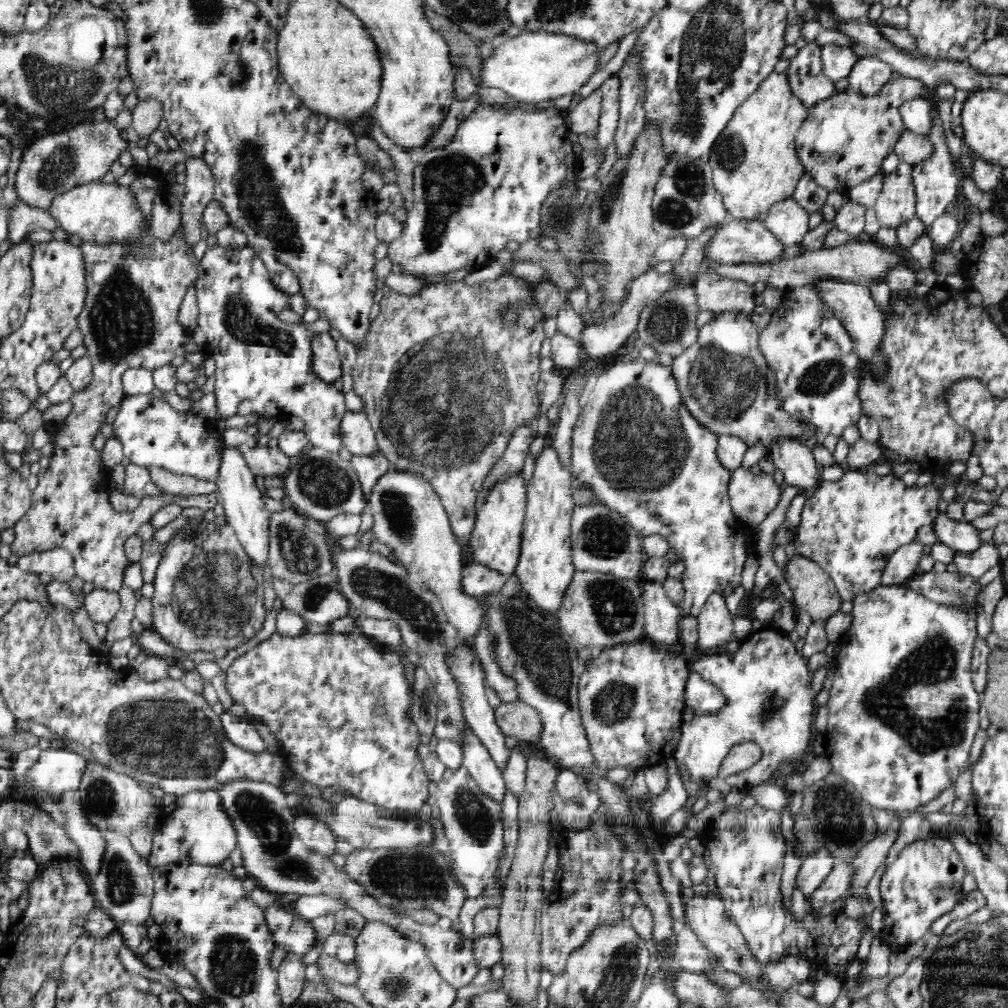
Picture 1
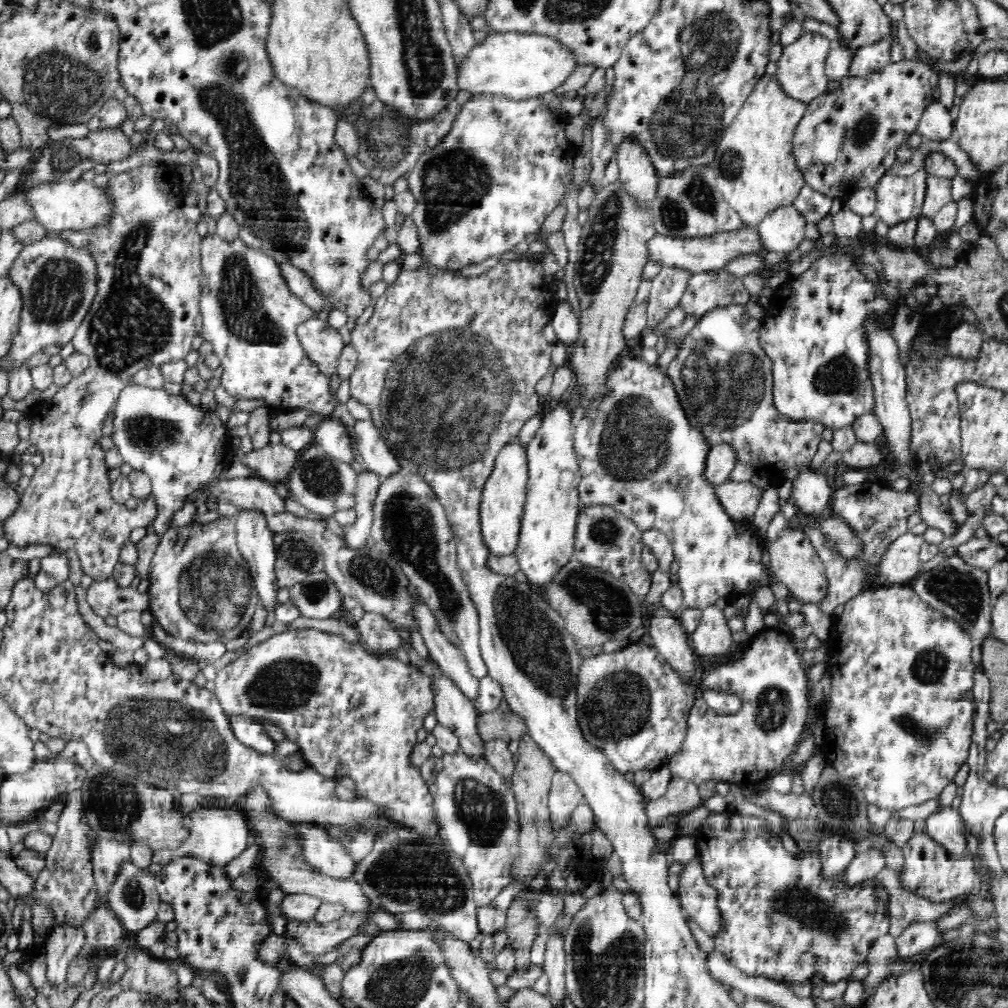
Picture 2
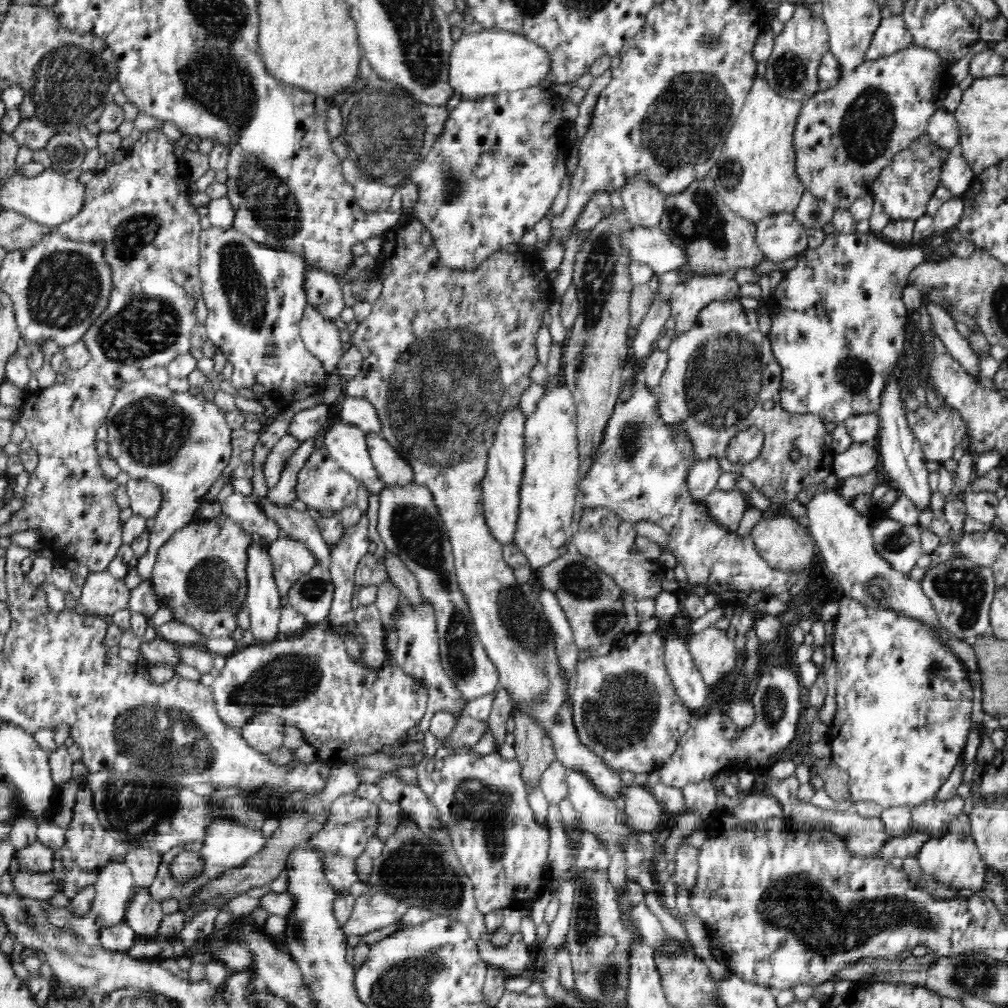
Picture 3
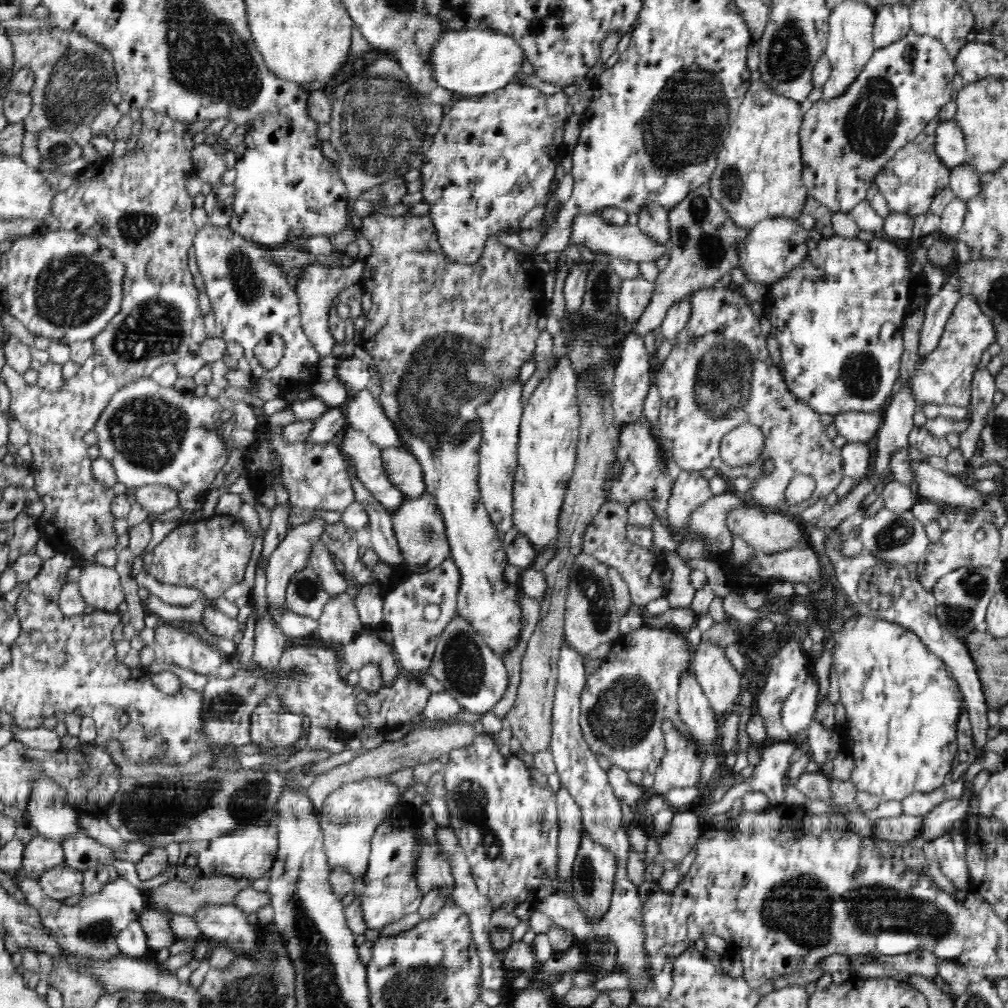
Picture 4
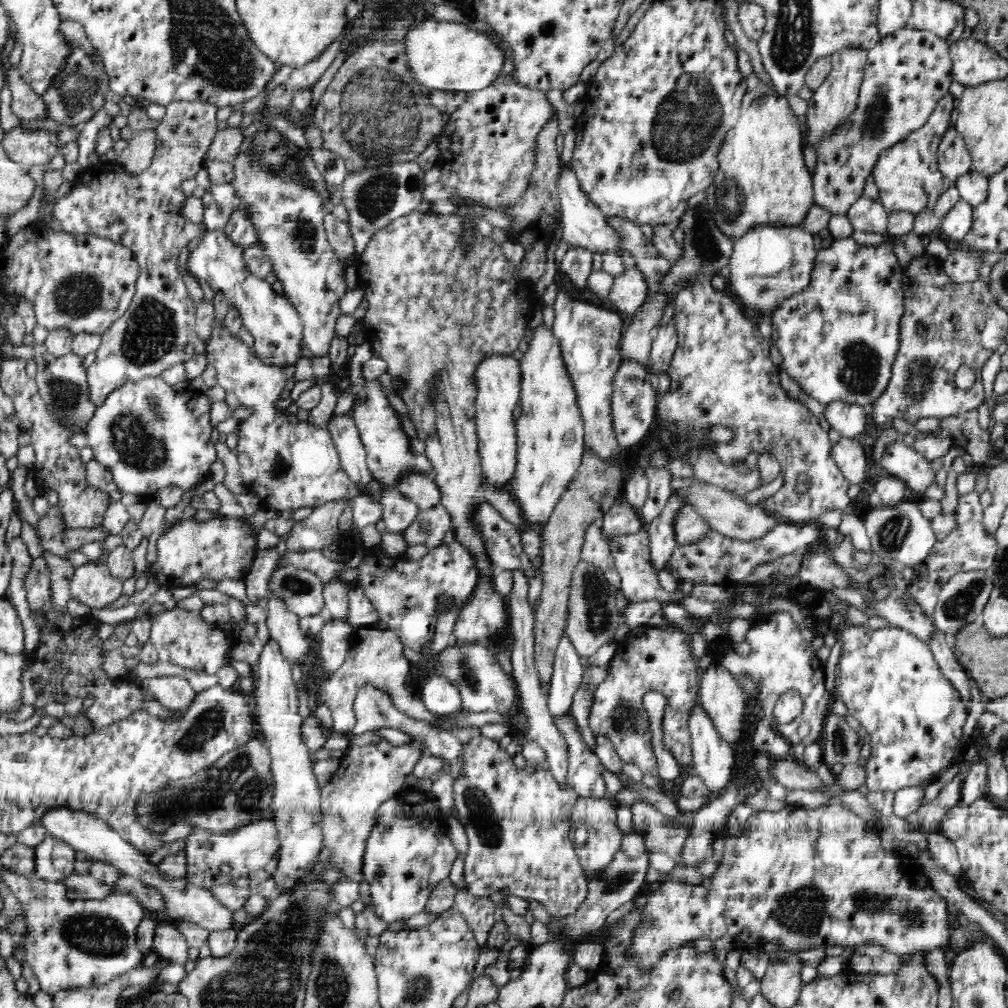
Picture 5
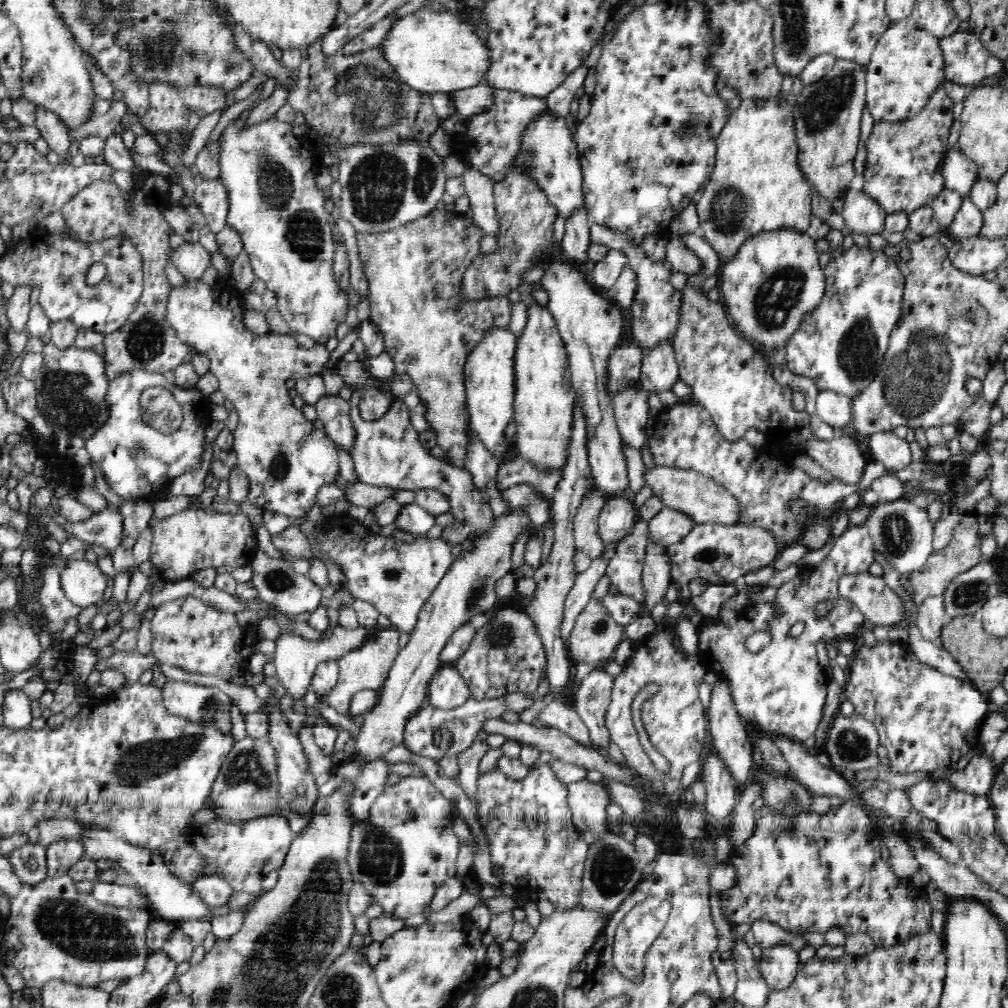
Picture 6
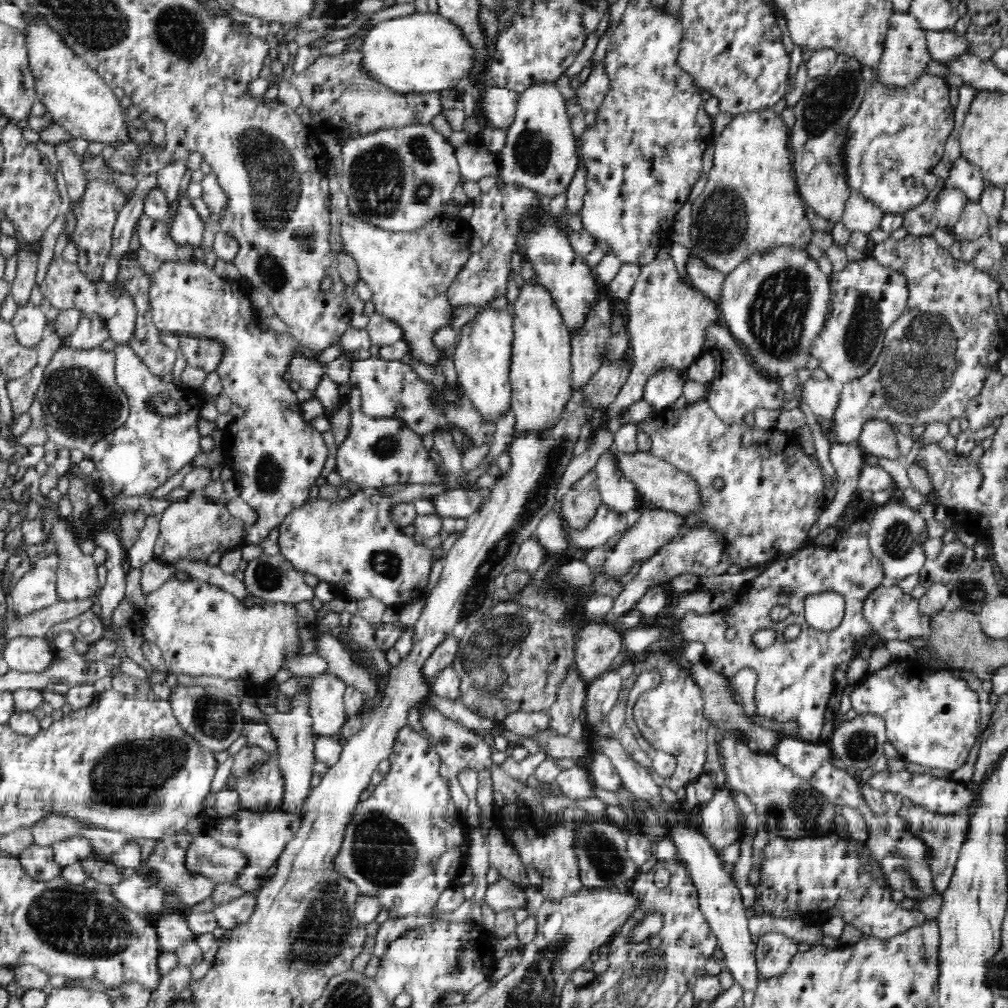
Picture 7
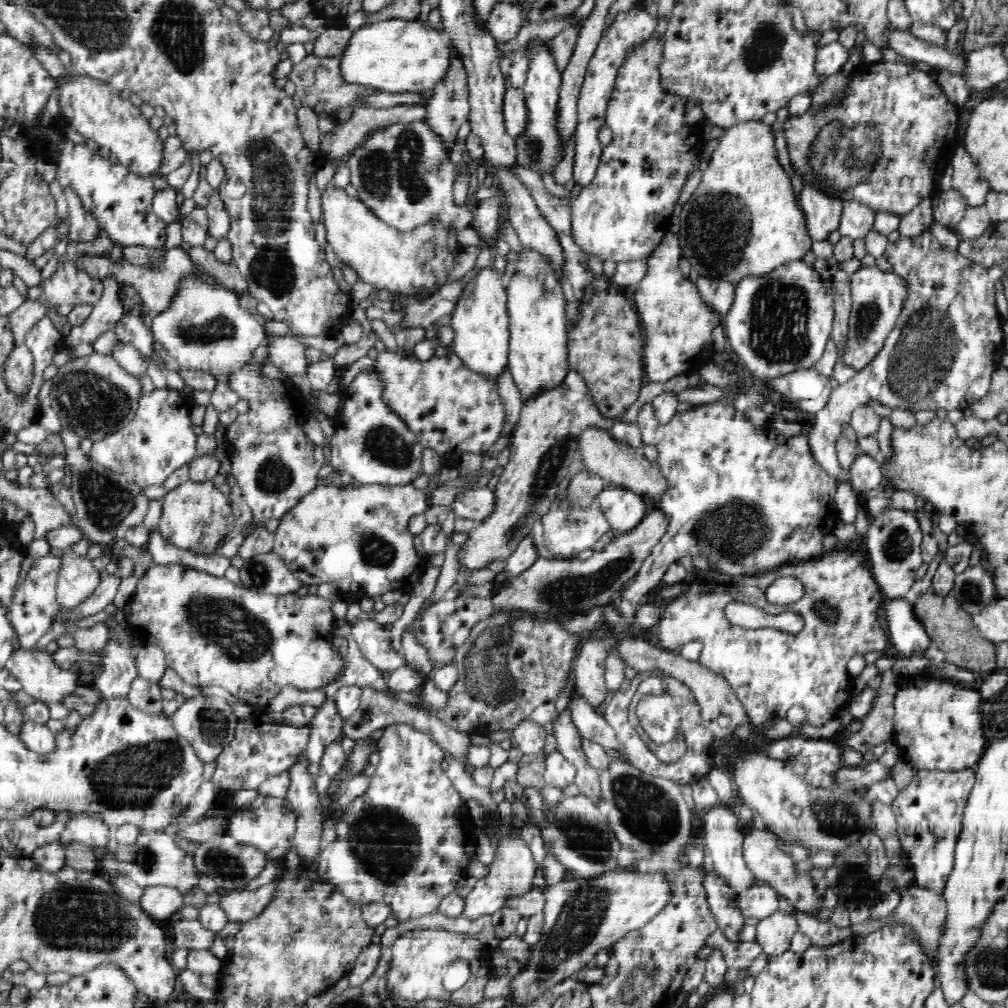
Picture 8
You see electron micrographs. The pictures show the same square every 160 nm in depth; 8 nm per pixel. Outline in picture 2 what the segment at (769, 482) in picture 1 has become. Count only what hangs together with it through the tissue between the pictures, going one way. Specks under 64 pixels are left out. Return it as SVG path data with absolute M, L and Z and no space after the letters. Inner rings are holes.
M731 482L715 486L715 494L725 512L735 522L751 523L762 497L763 489L752 482Z

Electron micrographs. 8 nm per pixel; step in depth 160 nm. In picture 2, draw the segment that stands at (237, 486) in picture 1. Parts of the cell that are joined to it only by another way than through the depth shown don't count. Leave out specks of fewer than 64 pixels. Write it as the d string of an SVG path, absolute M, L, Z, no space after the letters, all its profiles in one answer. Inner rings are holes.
M240 509L236 517L237 546L240 555L248 565L251 582L254 591L258 595L259 607L264 608L267 613L274 612L279 605L276 599L276 592L279 589L275 575L276 548L273 540L273 533L268 527L266 516L258 510Z

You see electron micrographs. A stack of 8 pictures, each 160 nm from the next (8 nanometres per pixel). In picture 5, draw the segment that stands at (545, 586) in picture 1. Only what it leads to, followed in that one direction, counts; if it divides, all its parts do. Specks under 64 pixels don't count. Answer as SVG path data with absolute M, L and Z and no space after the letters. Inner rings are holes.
M553 331L536 332L529 345L530 350L524 353L519 364L522 380L518 403L522 411L515 420L517 466L509 492L518 501L528 526L544 529L581 466L585 452L584 425L576 391Z

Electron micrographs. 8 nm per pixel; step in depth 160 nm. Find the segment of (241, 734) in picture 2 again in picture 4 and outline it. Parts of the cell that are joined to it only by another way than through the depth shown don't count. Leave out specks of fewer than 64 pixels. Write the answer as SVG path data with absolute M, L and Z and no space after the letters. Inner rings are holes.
M262 700L251 714L251 742L264 749L282 751L296 744L302 735L302 716L276 713Z

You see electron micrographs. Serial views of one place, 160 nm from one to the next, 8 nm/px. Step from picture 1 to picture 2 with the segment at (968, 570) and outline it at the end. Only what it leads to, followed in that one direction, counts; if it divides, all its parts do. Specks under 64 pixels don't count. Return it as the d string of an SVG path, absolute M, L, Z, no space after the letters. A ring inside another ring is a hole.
M989 536L972 537L966 544L960 544L956 548L958 556L964 562L985 571L998 562L998 550L1000 550L1000 544Z

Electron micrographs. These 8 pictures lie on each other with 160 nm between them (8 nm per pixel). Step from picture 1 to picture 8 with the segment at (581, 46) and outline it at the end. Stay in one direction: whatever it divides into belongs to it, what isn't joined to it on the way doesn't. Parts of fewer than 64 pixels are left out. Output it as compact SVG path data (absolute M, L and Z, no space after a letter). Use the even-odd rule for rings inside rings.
M384 20L364 24L354 32L340 57L340 74L344 81L382 92L418 92L432 90L450 67L451 40L429 22L419 20Z

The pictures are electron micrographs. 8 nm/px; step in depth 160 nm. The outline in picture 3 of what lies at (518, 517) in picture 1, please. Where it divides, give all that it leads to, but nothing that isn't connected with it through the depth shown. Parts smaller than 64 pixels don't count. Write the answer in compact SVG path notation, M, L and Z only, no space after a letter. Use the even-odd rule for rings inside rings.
M511 407L502 414L498 428L494 432L494 442L488 450L487 472L481 483L484 517L490 533L498 543L502 544L502 547L515 541L519 516L519 491L525 470L524 424L525 416L520 407Z

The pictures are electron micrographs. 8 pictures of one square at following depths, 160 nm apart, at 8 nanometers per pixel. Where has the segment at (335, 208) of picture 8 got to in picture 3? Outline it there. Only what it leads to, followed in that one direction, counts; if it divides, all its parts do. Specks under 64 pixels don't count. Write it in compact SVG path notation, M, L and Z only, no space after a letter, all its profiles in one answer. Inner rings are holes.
M413 217L402 226L393 227L388 231L384 231L379 236L381 240L381 252L377 257L376 271L378 273L377 276L384 279L383 288L381 295L371 304L371 313L364 320L357 323L357 327L354 328L354 332L348 341L350 346L356 347L362 353L364 360L362 361L361 372L353 376L353 379L345 381L346 388L344 388L344 392L348 396L366 399L374 405L381 422L381 437L386 439L406 462L409 462L409 466L414 470L415 484L426 486L433 495L433 500L439 509L442 523L448 532L448 537L453 547L452 551L456 567L456 577L458 577L458 589L460 589L460 593L466 599L477 637L485 648L488 658L497 667L499 688L503 688L510 695L515 707L520 706L521 710L528 710L529 714L533 714L533 718L537 718L537 722L540 722L541 726L545 726L545 730L548 730L550 740L553 742L556 761L560 765L566 767L567 770L583 772L589 778L595 790L599 790L604 796L611 796L613 800L618 801L618 805L622 806L622 802L619 799L622 796L622 790L627 785L622 781L620 777L621 773L606 765L606 762L596 754L593 754L577 736L574 721L572 721L573 702L571 701L571 693L568 693L568 679L562 677L562 667L560 667L556 645L554 645L554 633L552 633L550 622L547 622L545 619L538 600L539 587L534 584L534 581L522 584L518 583L518 580L514 577L513 569L504 562L502 544L494 539L484 517L481 483L487 472L487 454L491 443L494 442L494 432L498 428L499 419L502 418L502 414L506 410L510 410L511 407L519 407L520 396L522 396L524 390L531 384L529 380L530 371L538 364L536 334L538 334L538 330L542 326L542 314L546 312L546 308L552 304L554 299L552 288L545 281L548 273L544 272L542 268L532 266L532 262L528 262L524 258L524 252L514 248L494 251L494 254L490 254L484 260L484 264L481 264L480 268L476 268L474 271L449 269L440 262L438 251L430 231ZM534 274L538 274L538 296L536 296Z

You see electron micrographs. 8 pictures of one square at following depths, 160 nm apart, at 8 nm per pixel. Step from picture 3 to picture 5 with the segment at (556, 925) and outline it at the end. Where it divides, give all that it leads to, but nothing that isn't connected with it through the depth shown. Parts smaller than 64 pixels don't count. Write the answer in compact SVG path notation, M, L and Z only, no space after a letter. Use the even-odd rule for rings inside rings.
M521 568L512 570L513 588L511 590L510 600L508 600L509 624L514 636L512 642L513 653L511 654L511 665L513 666L512 677L516 683L517 702L521 704L526 717L528 717L528 728L526 728L525 739L537 742L545 751L549 770L554 780L566 788L567 766L568 766L568 748L560 731L553 724L553 718L547 705L549 698L548 688L541 685L534 662L534 633L535 615L528 603L528 578Z

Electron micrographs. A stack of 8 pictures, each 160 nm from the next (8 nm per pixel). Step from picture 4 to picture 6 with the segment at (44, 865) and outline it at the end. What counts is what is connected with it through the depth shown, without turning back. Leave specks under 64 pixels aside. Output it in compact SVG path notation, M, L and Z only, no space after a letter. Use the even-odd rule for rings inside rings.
M62 839L47 846L46 858L47 876L64 876L75 862L85 858L85 846L82 841Z

